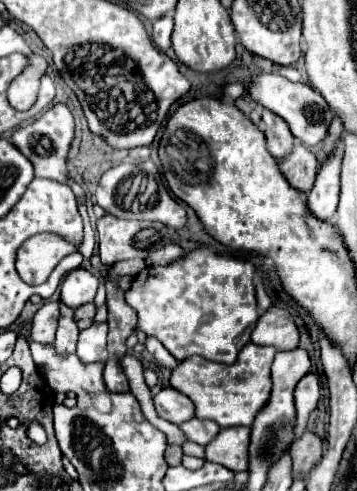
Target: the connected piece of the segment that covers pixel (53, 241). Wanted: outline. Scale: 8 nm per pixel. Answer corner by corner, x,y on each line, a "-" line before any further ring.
86,204
78,207
84,225
84,238
80,244
72,244
66,238
52,234
52,232
42,232
30,236
20,248
18,248
18,258
16,258
16,272
26,284
42,284
48,280
50,272
54,266
68,254
72,252
82,252
86,260
92,258
94,250
94,230
90,226
90,218

